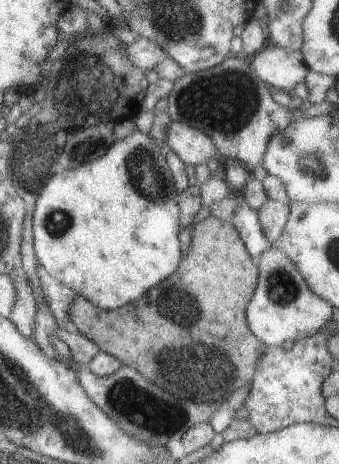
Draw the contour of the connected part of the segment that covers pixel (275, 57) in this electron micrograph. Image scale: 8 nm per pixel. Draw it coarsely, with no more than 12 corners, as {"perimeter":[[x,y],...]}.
{"perimeter":[[267,44],[249,59],[270,87],[294,92],[310,68],[301,51]]}

